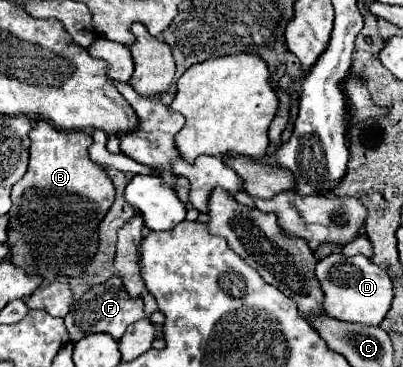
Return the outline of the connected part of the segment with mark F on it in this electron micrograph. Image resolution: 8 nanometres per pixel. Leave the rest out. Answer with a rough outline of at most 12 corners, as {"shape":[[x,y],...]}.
{"shape":[[120,277],[90,287],[64,317],[70,341],[116,341],[144,317]]}

